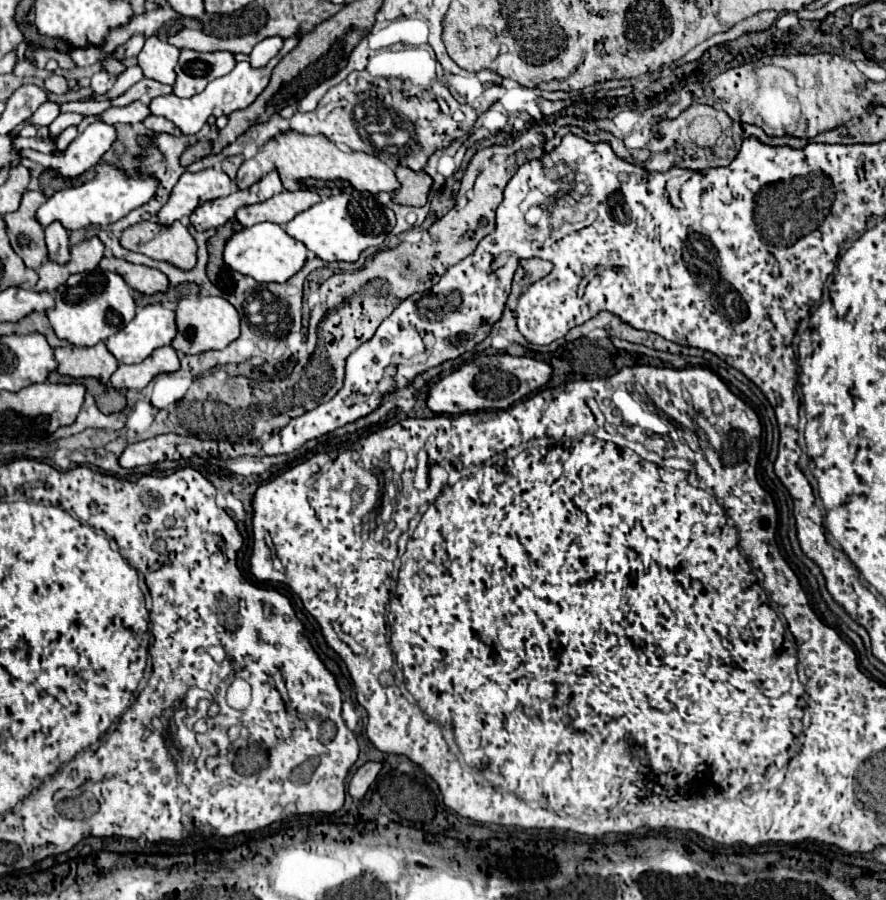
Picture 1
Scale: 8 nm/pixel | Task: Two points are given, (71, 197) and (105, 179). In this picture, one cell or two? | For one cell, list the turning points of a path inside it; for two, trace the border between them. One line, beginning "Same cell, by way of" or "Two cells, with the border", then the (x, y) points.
Same cell, by way of (91, 198)

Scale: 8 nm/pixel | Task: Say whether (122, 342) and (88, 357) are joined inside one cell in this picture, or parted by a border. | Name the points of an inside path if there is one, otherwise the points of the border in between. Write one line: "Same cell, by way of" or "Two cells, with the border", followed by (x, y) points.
Two cells, with the border (105, 342), (106, 348), (108, 348), (110, 354), (112, 354), (112, 356), (116, 358), (119, 364)

